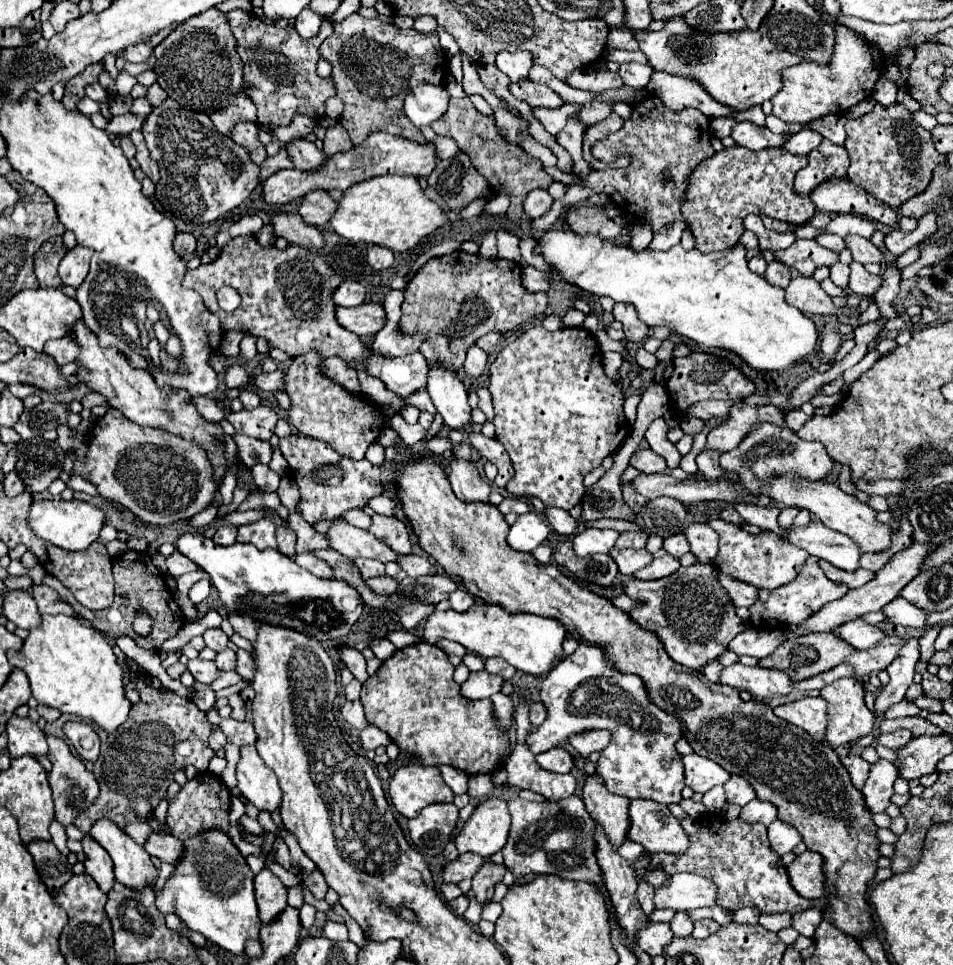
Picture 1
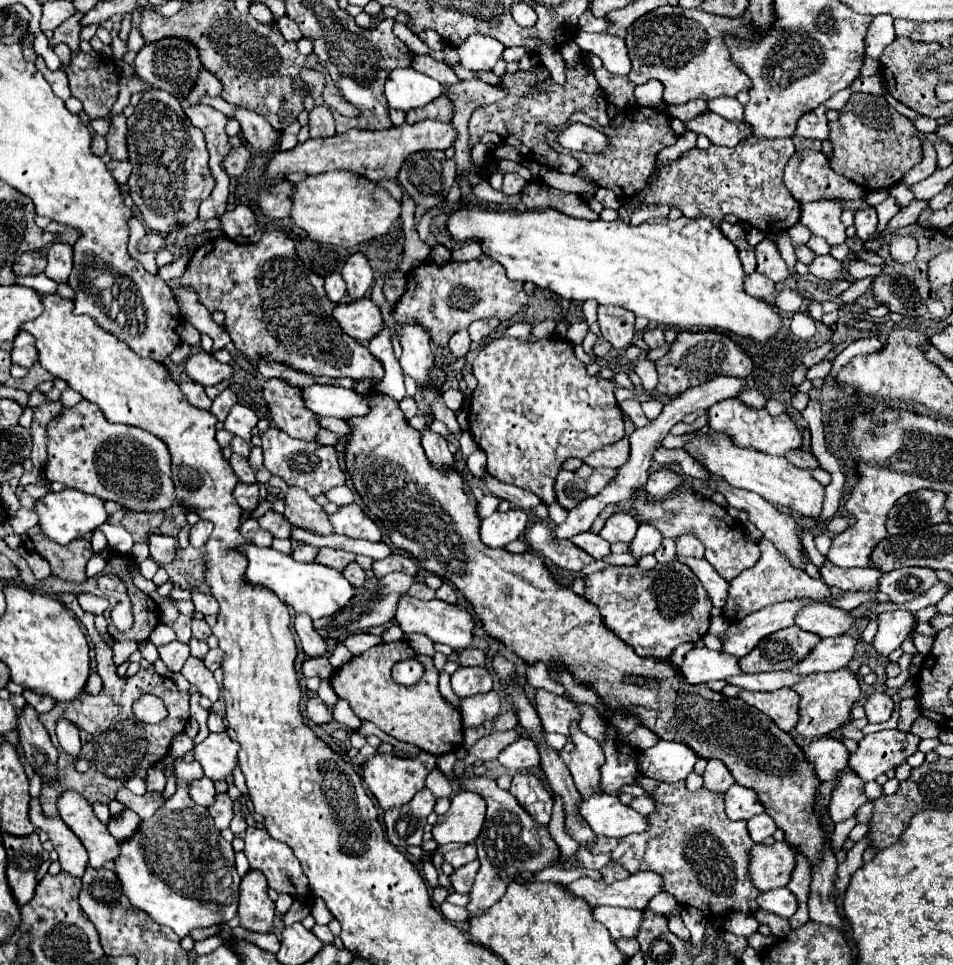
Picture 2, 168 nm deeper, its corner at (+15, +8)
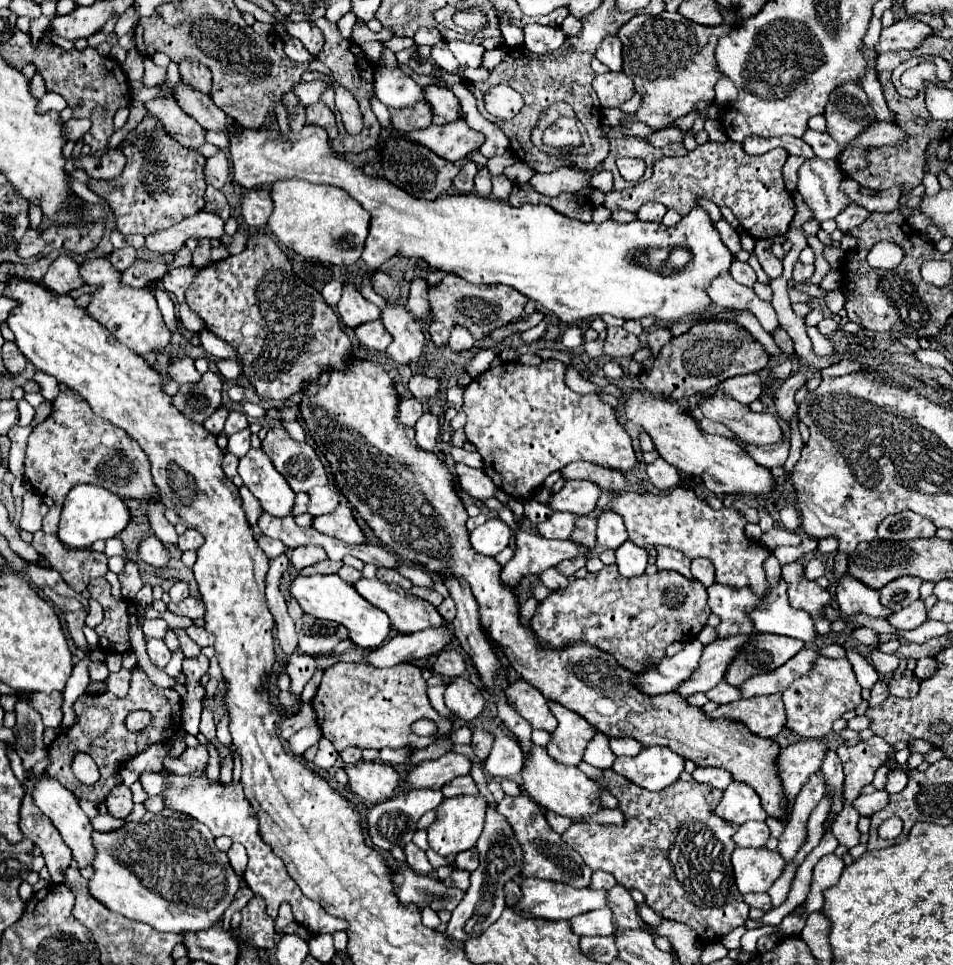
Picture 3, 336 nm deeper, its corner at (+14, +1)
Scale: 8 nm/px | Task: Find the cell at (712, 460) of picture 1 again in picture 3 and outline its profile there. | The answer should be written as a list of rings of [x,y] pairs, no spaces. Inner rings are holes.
[[[794,561],[786,567],[782,567],[782,577],[788,581],[788,601],[794,609],[802,609],[814,617],[814,629],[818,629],[818,635],[830,633],[830,621],[824,617],[824,607],[832,603],[832,595],[818,587],[814,581],[802,579],[802,563]]]

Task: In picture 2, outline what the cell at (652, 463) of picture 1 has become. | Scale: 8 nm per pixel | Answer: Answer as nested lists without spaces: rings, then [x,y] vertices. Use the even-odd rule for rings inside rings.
[[[623,438],[611,446],[605,446],[605,448],[599,448],[595,450],[593,454],[589,454],[585,458],[585,464],[597,468],[597,466],[607,466],[607,468],[617,468],[617,466],[623,466],[629,458],[629,440]]]

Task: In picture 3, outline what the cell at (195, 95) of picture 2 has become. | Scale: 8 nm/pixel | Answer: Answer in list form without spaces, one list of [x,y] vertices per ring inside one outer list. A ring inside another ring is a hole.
[[[180,61],[178,63],[182,81],[198,91],[210,93],[212,87],[212,77],[210,77],[210,69],[206,69],[206,65],[196,65],[192,61]]]

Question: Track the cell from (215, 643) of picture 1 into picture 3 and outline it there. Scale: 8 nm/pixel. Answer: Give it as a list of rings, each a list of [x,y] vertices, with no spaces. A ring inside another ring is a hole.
[[[190,625],[186,629],[186,633],[190,635],[192,641],[196,641],[200,647],[208,647],[208,645],[214,645],[214,635],[208,633],[204,627],[196,627],[196,625]]]

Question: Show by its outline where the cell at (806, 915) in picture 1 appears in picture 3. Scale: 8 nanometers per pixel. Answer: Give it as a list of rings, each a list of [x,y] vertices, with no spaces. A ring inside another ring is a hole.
[[[748,893],[748,895],[744,895],[744,901],[750,907],[758,907],[762,911],[770,911],[772,909],[772,901],[770,901],[768,893]]]

